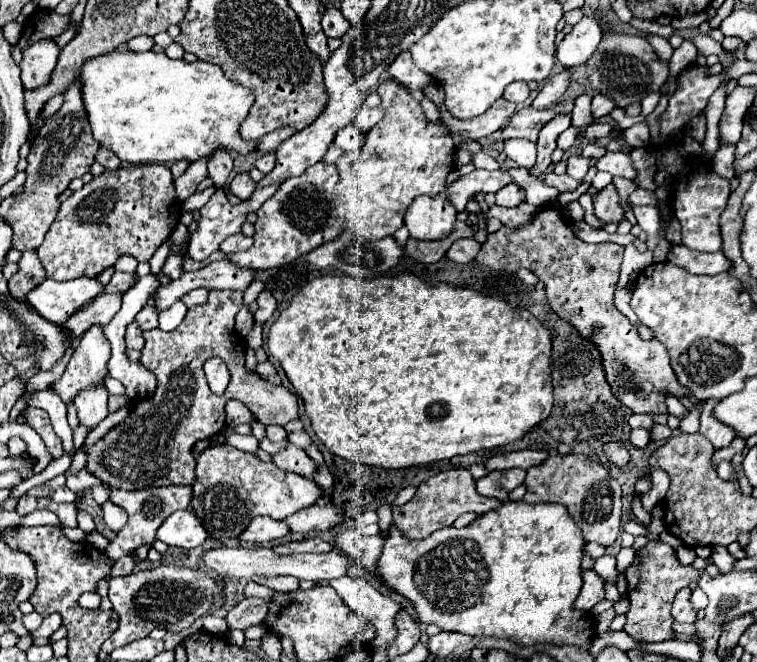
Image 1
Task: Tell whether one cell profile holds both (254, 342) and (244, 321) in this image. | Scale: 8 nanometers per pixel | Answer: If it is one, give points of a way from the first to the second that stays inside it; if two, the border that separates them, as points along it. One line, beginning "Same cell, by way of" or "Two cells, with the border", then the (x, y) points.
Two cells, with the border (243, 339), (250, 334), (255, 322)

